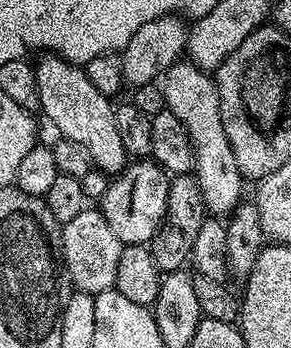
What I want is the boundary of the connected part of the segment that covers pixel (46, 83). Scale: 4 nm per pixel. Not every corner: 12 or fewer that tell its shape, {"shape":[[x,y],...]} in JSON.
{"shape":[[34,64],[38,106],[58,136],[118,174],[128,157],[115,105],[85,67]]}

